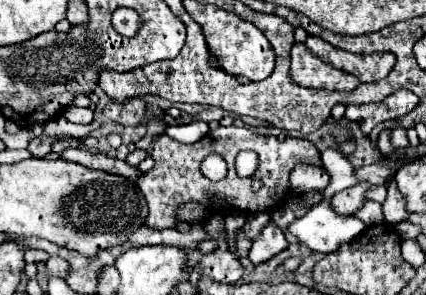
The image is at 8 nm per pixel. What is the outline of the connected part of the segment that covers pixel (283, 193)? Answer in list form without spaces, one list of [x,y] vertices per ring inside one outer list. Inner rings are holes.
[[[218,127],[216,131],[210,131],[204,139],[192,143],[192,145],[182,145],[170,139],[166,133],[156,137],[150,149],[150,157],[154,159],[154,167],[138,177],[138,187],[142,195],[146,197],[148,203],[148,217],[146,217],[146,227],[148,229],[176,229],[180,219],[178,219],[178,207],[184,203],[200,203],[210,215],[220,215],[220,213],[230,213],[230,215],[258,215],[258,213],[272,213],[276,207],[282,207],[280,203],[286,201],[290,195],[290,171],[296,163],[308,163],[322,167],[322,157],[316,145],[308,139],[296,139],[296,137],[286,137],[284,141],[278,141],[276,137],[262,137],[252,133],[246,127]],[[240,151],[254,151],[258,155],[258,169],[250,177],[240,177],[234,167],[234,159]],[[208,155],[222,155],[228,165],[228,175],[213,183],[208,181],[202,171],[200,163]],[[260,179],[262,189],[252,191],[250,181]]]

